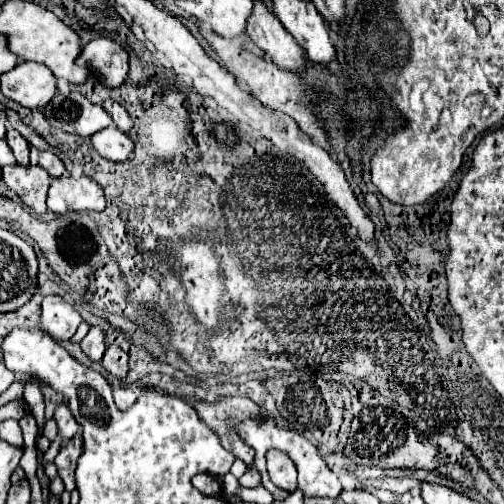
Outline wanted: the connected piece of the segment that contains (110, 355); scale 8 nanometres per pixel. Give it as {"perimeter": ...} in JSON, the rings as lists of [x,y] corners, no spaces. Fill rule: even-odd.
{"perimeter":[[[111,345],[111,347],[107,349],[107,353],[103,355],[103,359],[101,359],[101,365],[103,365],[113,377],[123,379],[123,377],[127,375],[127,361],[129,361],[127,353],[123,353],[119,347]]]}

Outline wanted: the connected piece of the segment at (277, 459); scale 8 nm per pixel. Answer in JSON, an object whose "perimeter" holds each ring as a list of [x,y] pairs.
{"perimeter":[[[269,451],[267,453],[267,471],[271,481],[285,489],[285,491],[295,491],[297,489],[297,469],[295,463],[281,451]]]}

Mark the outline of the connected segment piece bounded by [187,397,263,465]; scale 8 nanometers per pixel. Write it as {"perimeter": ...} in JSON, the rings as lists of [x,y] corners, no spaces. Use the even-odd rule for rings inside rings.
{"perimeter":[[[187,397],[187,401],[191,401],[195,405],[199,417],[203,417],[203,421],[207,421],[207,425],[211,425],[211,429],[215,429],[219,433],[223,447],[227,451],[231,451],[235,457],[239,457],[247,465],[253,463],[255,451],[245,445],[245,441],[239,437],[235,427],[237,427],[237,423],[241,423],[245,419],[263,417],[263,409],[257,403],[253,403],[247,397],[227,397],[219,403],[205,403],[205,401],[197,401],[193,397]]]}

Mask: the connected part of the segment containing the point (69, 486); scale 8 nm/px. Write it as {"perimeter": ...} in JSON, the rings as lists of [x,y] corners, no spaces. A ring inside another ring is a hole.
{"perimeter":[[[73,437],[71,441],[67,441],[67,445],[61,447],[59,455],[55,457],[59,477],[65,483],[65,489],[69,493],[75,489],[75,465],[77,465],[77,459],[81,455],[81,449],[83,449],[83,443],[79,441],[79,437]]]}

